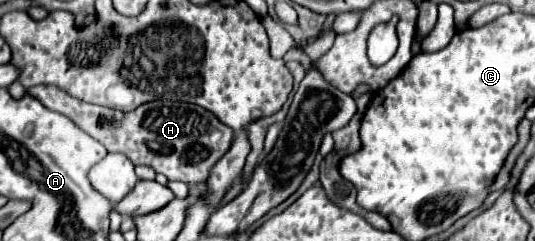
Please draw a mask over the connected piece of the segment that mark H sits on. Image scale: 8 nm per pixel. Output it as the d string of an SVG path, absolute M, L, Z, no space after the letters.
M35 85L35 87L29 87L27 93L33 95L35 99L39 99L47 109L67 115L73 123L77 123L77 127L81 127L93 139L103 143L107 147L107 151L123 153L135 165L149 165L155 169L155 173L163 173L169 181L183 181L187 185L193 185L193 183L199 183L201 179L207 179L211 167L227 153L227 149L231 147L231 141L233 141L233 131L229 127L225 127L211 111L205 111L203 107L181 103L181 101L151 101L151 103L145 103L145 105L125 113L125 111L85 103L81 99L71 97L69 93L65 93L63 89L59 89L55 85Z

